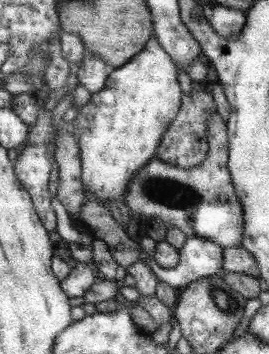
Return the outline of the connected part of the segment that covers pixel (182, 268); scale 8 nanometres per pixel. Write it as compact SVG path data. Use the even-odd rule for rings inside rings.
M186 237L182 247L178 248L179 260L168 271L157 268L153 257L143 254L142 263L148 265L157 281L176 289L186 287L190 281L200 276L210 277L222 271L224 250L217 242L208 241L206 237Z

